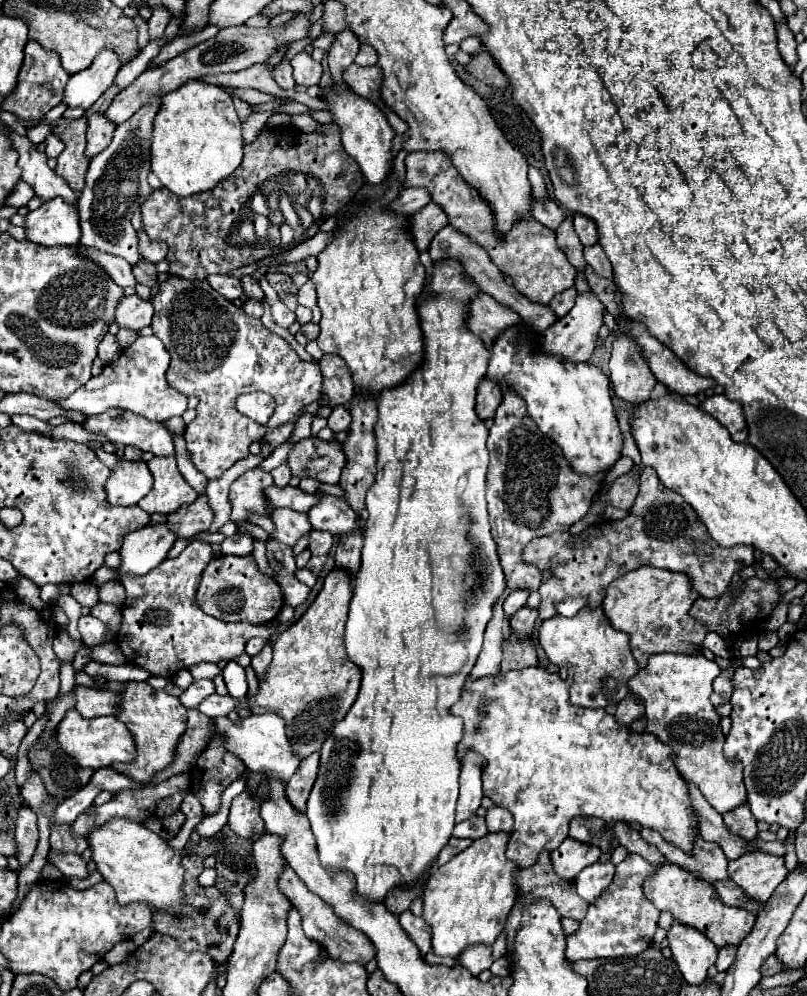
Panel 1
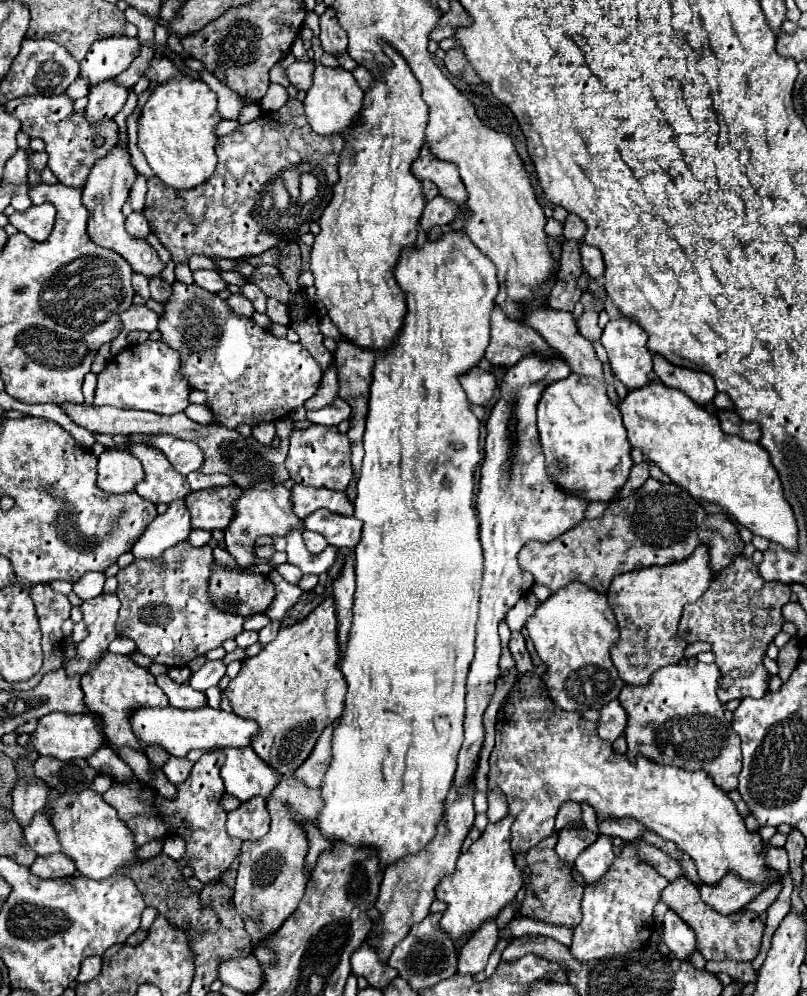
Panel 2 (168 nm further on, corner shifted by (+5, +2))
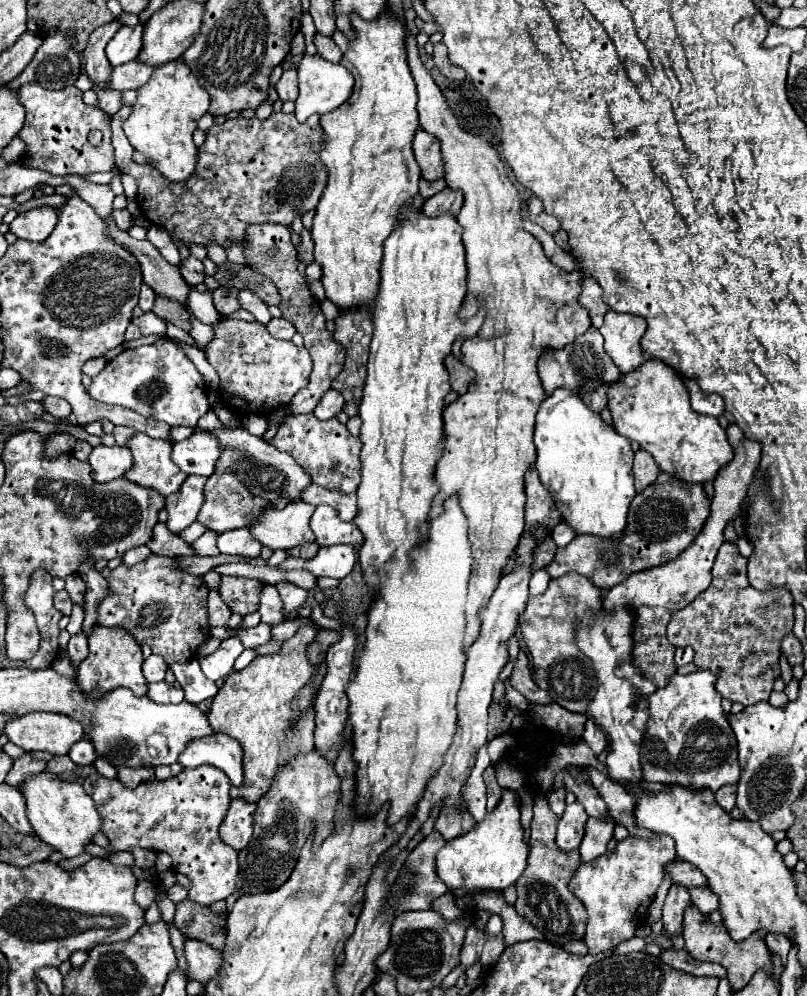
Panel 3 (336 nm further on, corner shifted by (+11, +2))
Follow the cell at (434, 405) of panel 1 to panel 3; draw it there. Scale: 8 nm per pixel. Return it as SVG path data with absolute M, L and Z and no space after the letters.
M421 210L419 212L405 212L403 218L399 220L399 224L395 226L395 230L391 232L391 236L385 240L385 250L383 250L383 262L381 262L381 284L379 284L379 292L375 296L375 306L373 306L373 324L375 324L375 334L371 340L371 352L369 352L369 364L367 364L367 380L365 380L365 388L363 388L363 398L359 404L359 416L363 420L359 420L359 416L349 418L347 428L351 434L359 434L359 426L361 426L361 484L357 488L357 498L359 498L359 512L355 516L355 524L359 526L359 530L365 536L365 542L359 550L359 562L365 574L365 580L369 582L369 586L375 588L373 594L373 604L369 606L367 614L369 614L369 624L367 624L367 642L365 648L359 654L359 666L353 672L353 680L347 684L345 694L349 696L349 720L353 724L353 760L357 762L357 798L355 798L355 810L359 814L373 814L377 812L377 806L389 802L389 818L387 822L393 826L397 824L401 818L405 818L415 804L421 800L427 782L437 774L437 770L443 764L443 756L453 740L455 734L455 702L457 702L457 690L461 686L461 678L463 678L463 664L467 660L465 652L463 652L463 636L465 636L465 598L467 598L467 582L469 582L469 574L471 574L471 546L467 540L467 520L463 516L463 512L459 510L459 502L457 500L447 500L445 504L445 512L437 518L433 518L429 522L429 508L431 508L431 500L437 494L439 488L435 488L435 480L431 480L433 472L435 472L435 464L441 456L443 450L443 408L445 408L445 396L449 394L451 386L449 386L449 374L445 370L443 360L451 354L451 346L453 342L465 340L467 336L473 336L475 330L481 328L483 324L483 316L475 316L469 322L463 322L457 318L459 308L463 306L465 294L467 294L467 264L465 264L465 256L463 256L463 242L461 242L461 226L455 218L455 214L451 212L443 212L439 216L425 216Z

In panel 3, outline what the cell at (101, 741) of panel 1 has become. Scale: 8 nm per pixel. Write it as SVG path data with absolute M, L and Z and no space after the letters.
M35 712L7 720L3 734L27 752L45 750L51 754L67 754L71 744L83 738L83 726L63 714Z

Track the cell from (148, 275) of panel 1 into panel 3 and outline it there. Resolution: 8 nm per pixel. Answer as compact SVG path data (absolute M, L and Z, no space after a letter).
M157 296L155 298L155 308L153 308L153 312L157 314L157 316L161 316L165 322L171 322L171 324L175 324L175 326L179 326L181 330L185 330L185 332L191 332L191 316L189 316L189 312L181 306L181 304L175 304L175 302L171 302L171 300L163 300L161 296Z

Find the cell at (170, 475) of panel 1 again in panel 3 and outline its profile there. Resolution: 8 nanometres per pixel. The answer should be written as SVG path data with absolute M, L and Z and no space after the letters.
M135 432L127 440L127 448L133 454L133 466L125 472L125 478L157 490L161 496L169 496L181 488L187 474L171 460L171 444L167 440L149 438L143 432Z

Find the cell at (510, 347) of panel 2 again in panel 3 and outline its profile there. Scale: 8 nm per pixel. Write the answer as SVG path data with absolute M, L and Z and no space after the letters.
M593 326L579 338L575 338L573 344L567 344L563 350L545 352L543 358L539 358L539 378L541 386L547 394L551 394L557 388L567 388L575 394L581 394L581 390L597 390L603 384L613 384L621 376L621 370L613 364L609 354L603 350L603 336Z

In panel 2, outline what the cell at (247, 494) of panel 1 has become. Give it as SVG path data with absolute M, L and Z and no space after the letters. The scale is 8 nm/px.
M275 484L269 490L259 490L255 486L243 488L241 496L233 502L233 518L229 526L225 528L225 548L235 558L235 562L241 568L255 566L255 538L257 536L285 536L295 526L303 526L303 520L299 520L289 504L289 490L283 484Z

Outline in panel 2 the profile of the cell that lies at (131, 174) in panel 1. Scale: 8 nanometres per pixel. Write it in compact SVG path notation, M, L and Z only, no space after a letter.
M115 144L109 150L109 156L99 158L95 162L95 166L91 168L91 174L89 174L89 178L87 178L85 186L83 186L83 204L89 210L89 220L87 220L89 238L95 244L105 246L105 248L121 254L125 260L129 260L133 272L145 274L149 278L149 276L159 276L161 270L165 268L165 264L157 258L157 252L149 244L129 236L125 232L125 226L123 226L125 216L123 216L121 208L127 202L131 186L135 184L135 180L137 180L137 170L131 164L129 150L127 148L119 148L119 144Z

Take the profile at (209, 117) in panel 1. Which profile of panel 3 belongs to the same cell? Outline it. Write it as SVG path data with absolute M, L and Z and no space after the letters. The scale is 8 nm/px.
M179 60L167 62L155 68L147 84L137 88L137 100L131 106L129 118L123 122L123 130L131 146L145 154L153 168L171 182L183 182L195 172L197 148L193 144L193 132L207 108L209 94L197 82L189 66Z

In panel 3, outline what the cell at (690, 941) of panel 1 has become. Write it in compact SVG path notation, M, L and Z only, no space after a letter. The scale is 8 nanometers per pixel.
M673 884L667 892L665 906L663 906L663 924L665 932L669 934L679 934L681 924L683 924L683 914L691 906L691 896L685 886Z

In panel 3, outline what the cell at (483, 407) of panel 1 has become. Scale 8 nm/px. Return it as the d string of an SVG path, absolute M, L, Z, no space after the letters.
M449 354L445 358L445 366L447 366L447 372L451 376L451 388L457 392L457 394L465 394L469 390L469 386L473 384L473 378L475 374L471 372L471 368L463 366L459 362L459 358L455 358L453 354Z

